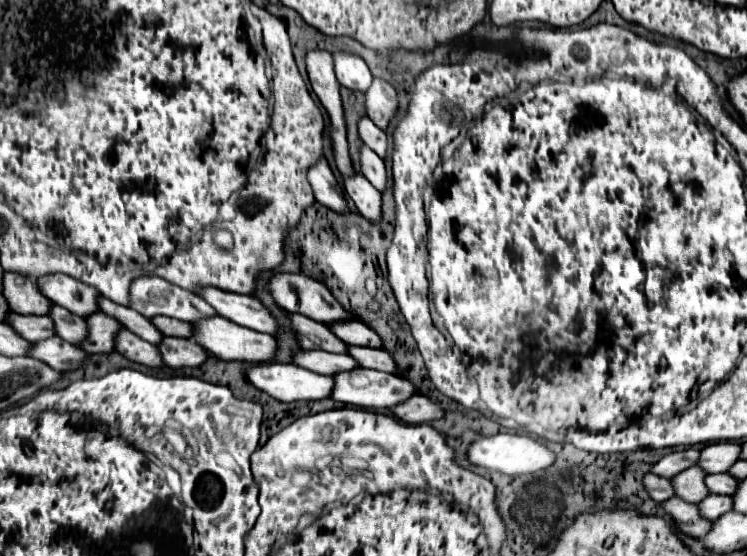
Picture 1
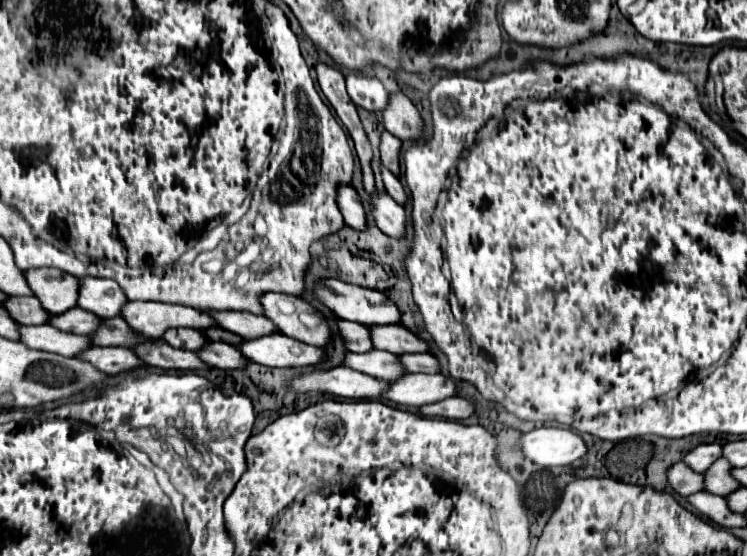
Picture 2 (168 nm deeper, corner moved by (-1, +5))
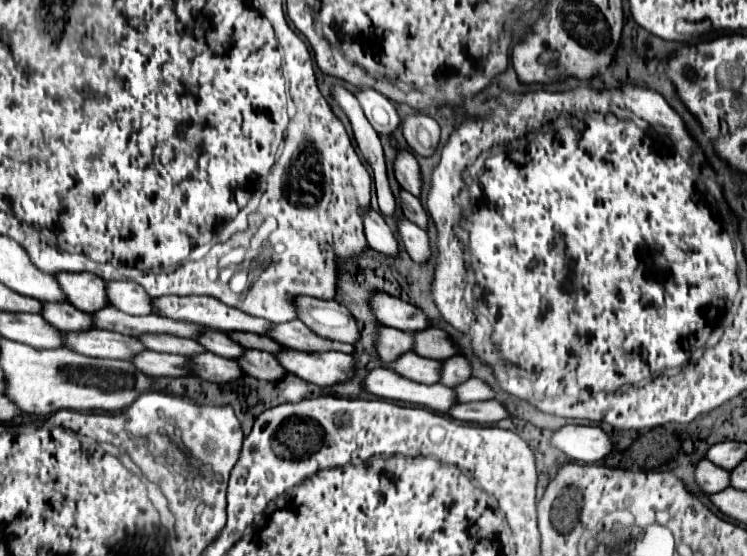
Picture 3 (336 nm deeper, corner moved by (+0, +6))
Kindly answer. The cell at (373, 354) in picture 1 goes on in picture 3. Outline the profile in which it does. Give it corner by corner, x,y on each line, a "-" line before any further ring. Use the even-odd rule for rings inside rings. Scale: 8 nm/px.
451,356
447,360
439,360
441,364
441,384
445,386
455,386
461,380
465,382
471,376
471,366
467,362
467,358
463,356

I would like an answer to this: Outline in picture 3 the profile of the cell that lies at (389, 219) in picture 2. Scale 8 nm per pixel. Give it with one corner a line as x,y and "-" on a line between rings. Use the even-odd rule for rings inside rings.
407,218
397,220
397,230
399,230
399,238
401,238
405,250
409,252
409,256
415,262
425,262
431,254
427,232
423,228
419,228
415,222
407,220

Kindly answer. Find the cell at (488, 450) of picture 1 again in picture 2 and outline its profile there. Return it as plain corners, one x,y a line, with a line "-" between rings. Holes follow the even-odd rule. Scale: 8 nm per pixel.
540,427
528,431
522,435
520,445
530,461
544,467
570,465
588,451
584,439
576,431
562,427

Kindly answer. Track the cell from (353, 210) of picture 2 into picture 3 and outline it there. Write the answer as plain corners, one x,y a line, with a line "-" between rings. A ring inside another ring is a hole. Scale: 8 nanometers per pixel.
361,208
361,218
363,218
363,228
369,246
373,250
393,256
397,252
397,238
391,232
391,228
385,224
383,216
373,208

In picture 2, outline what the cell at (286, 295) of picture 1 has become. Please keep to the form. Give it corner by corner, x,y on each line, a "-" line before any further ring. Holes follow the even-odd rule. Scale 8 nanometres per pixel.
326,279
316,285
318,299
340,319
364,325
398,325
400,309
378,289

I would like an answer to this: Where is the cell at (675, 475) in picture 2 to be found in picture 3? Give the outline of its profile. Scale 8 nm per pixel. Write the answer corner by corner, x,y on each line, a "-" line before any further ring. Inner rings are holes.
705,458
695,466
695,482
699,484
703,494
715,494
729,486
727,470
707,462

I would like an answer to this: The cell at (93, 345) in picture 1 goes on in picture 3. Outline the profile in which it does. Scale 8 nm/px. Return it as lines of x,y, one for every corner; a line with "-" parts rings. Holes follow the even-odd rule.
161,296
153,300
153,308
157,316
163,318
171,318
171,320
181,320
181,322
191,322
191,324
199,324
211,330
219,330
219,332
231,332
231,330
239,330
239,332
253,332
253,334
263,334
269,326
267,320
263,318
255,318
249,316
241,310
229,308
223,302
211,298
211,296

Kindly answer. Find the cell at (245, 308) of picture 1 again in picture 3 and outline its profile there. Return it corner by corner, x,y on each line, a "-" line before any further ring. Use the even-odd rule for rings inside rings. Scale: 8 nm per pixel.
297,296
291,302
295,306
297,318
321,338
349,344
353,344
359,338
353,316
335,300

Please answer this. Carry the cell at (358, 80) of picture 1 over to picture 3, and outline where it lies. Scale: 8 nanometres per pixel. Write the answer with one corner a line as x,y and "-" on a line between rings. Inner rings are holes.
363,88
355,94
367,120
379,134
391,134
399,126
399,114
389,98
373,88

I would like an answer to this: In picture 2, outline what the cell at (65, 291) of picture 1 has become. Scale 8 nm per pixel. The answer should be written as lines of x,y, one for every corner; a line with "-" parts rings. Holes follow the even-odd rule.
82,277
80,279
80,297
78,307
88,309
102,319
122,315
122,305
128,303
128,297
120,289
120,285
112,279
98,277

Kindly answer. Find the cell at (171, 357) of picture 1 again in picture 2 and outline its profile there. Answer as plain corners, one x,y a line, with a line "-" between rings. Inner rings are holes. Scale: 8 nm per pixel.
208,343
208,347
198,351
198,355
218,369
244,369
248,365
248,359
240,355
240,349
228,343

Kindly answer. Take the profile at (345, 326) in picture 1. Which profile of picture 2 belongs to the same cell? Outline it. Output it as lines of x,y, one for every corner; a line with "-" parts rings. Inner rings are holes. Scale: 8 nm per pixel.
384,325
384,327
370,327
372,329
372,341
376,349
384,349
396,355
404,353
428,353
430,345
408,331
402,325

